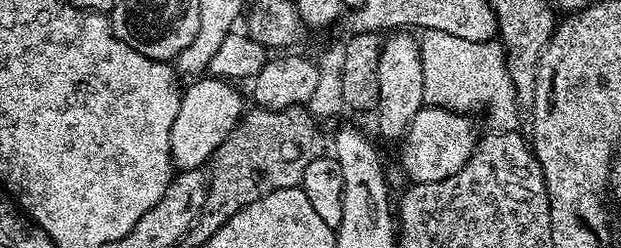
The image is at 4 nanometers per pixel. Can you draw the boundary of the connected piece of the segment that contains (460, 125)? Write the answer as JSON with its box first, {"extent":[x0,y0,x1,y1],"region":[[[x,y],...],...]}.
{"extent":[400,107,478,183],"region":[[[425,107],[408,124],[400,145],[400,165],[412,183],[438,183],[450,179],[454,171],[462,171],[466,159],[476,150],[478,132],[472,126],[471,116],[452,109]]]}

